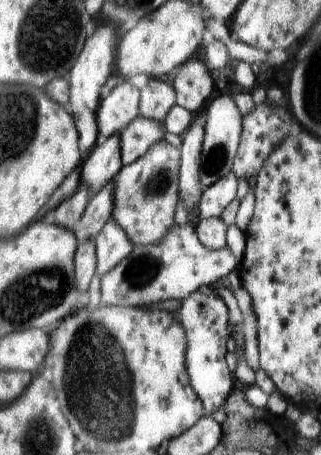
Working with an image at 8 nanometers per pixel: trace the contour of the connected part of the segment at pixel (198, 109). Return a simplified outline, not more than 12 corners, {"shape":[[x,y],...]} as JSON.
{"shape":[[201,56],[188,58],[172,80],[177,105],[203,114],[214,93]]}

